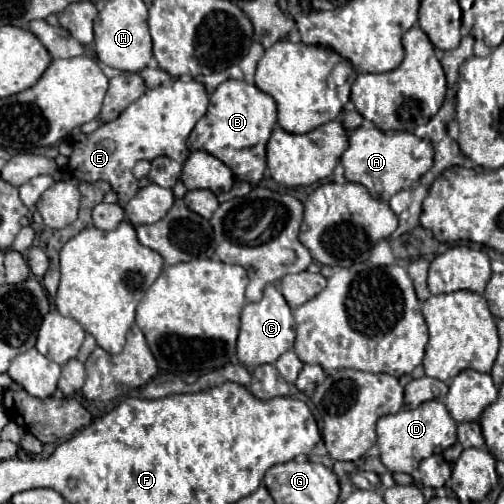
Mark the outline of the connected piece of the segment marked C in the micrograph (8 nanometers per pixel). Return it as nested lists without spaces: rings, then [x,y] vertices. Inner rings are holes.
[[[267,285],[263,291],[263,299],[257,303],[247,303],[241,311],[241,329],[237,339],[237,359],[245,367],[257,367],[265,363],[275,363],[285,351],[289,351],[295,343],[295,321],[291,309],[275,289],[275,285]]]

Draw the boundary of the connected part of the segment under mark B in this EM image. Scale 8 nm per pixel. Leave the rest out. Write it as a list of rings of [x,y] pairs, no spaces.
[[[243,74],[243,81],[235,81],[235,79],[229,79],[229,81],[225,81],[225,83],[221,83],[221,85],[219,85],[219,87],[217,87],[217,89],[215,89],[213,93],[211,93],[211,97],[209,97],[209,107],[207,107],[207,113],[205,113],[205,115],[203,115],[203,117],[201,117],[201,119],[197,121],[197,125],[195,125],[195,129],[191,131],[191,135],[189,135],[189,139],[187,139],[187,147],[189,147],[189,151],[197,151],[197,149],[199,149],[199,151],[207,151],[207,153],[211,153],[211,155],[215,155],[215,157],[219,157],[219,159],[221,159],[221,161],[223,161],[223,163],[225,163],[225,165],[227,165],[227,167],[229,167],[229,169],[233,171],[233,175],[235,175],[235,177],[237,177],[239,181],[247,181],[247,183],[251,183],[251,185],[257,185],[257,183],[259,183],[259,181],[263,179],[263,173],[265,173],[265,167],[267,167],[267,163],[265,163],[265,147],[267,147],[267,141],[269,141],[269,137],[271,137],[271,131],[273,131],[273,125],[275,125],[275,123],[277,123],[277,103],[275,103],[275,99],[273,99],[271,95],[267,95],[267,93],[263,93],[263,91],[259,91],[259,89],[255,87],[255,80],[254,83],[247,83],[247,81],[244,80],[244,74]]]

